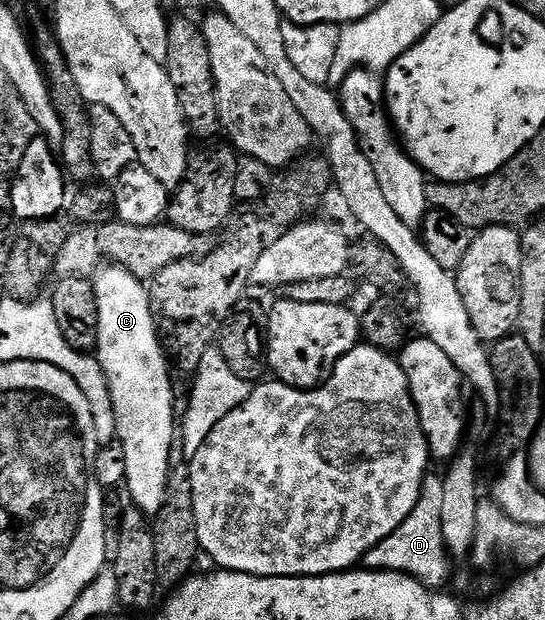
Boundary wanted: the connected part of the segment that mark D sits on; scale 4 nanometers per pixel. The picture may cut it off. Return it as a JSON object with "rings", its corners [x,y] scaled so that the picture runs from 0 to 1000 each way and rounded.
{"rings":[[[782,765],[780,781],[772,790],[769,808],[761,821],[754,821],[754,834],[717,860],[688,885],[681,885],[670,894],[666,908],[679,921],[730,921],[741,927],[750,927],[758,934],[767,934],[783,947],[796,950],[815,948],[817,939],[824,934],[824,908],[828,897],[818,889],[813,848],[811,848],[811,816],[813,816],[813,782],[815,776],[807,765]]]}

